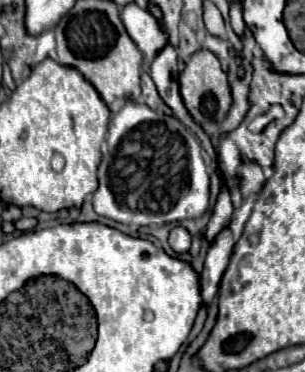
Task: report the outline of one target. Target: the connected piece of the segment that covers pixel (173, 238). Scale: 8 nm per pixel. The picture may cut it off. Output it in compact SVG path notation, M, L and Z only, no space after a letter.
M173 228L169 234L169 246L175 254L185 254L191 248L191 236L185 228Z

